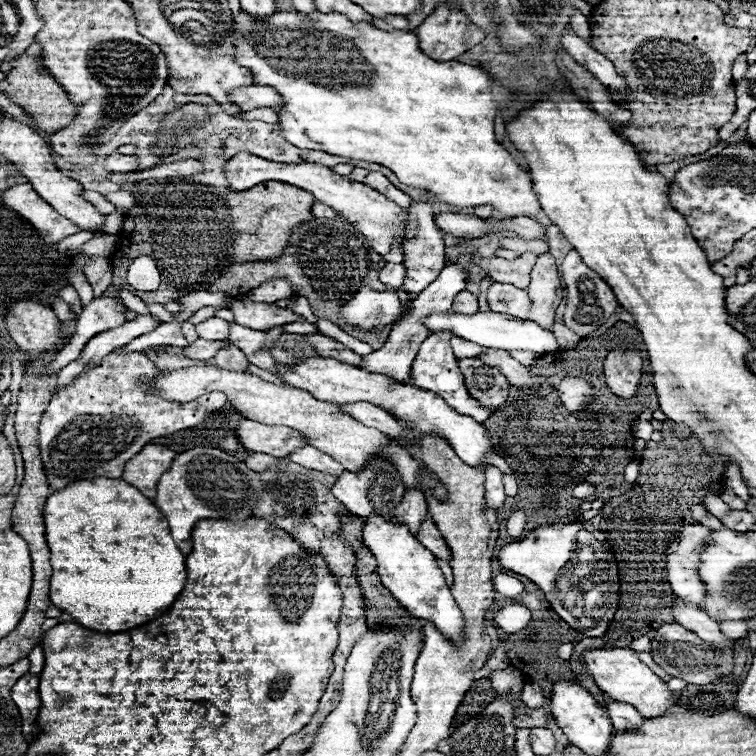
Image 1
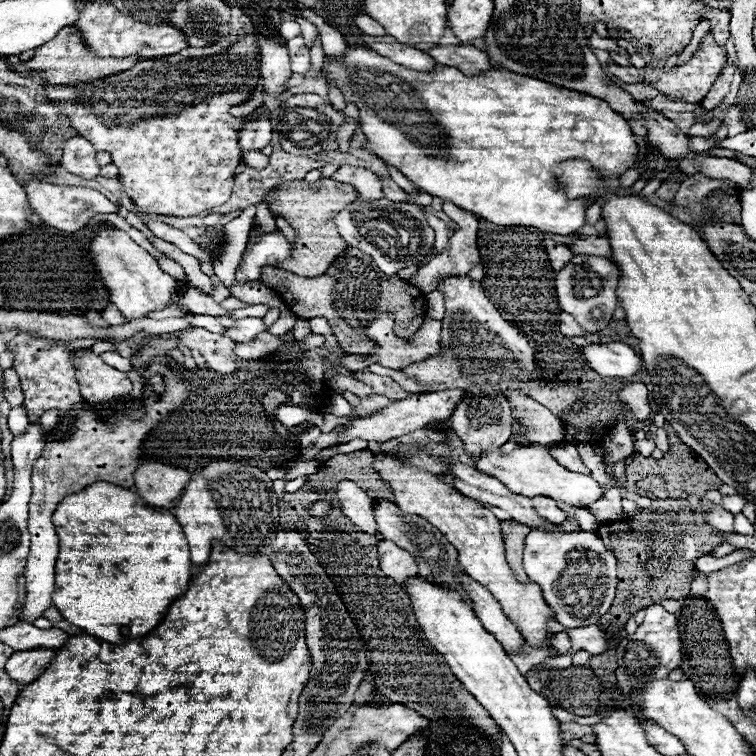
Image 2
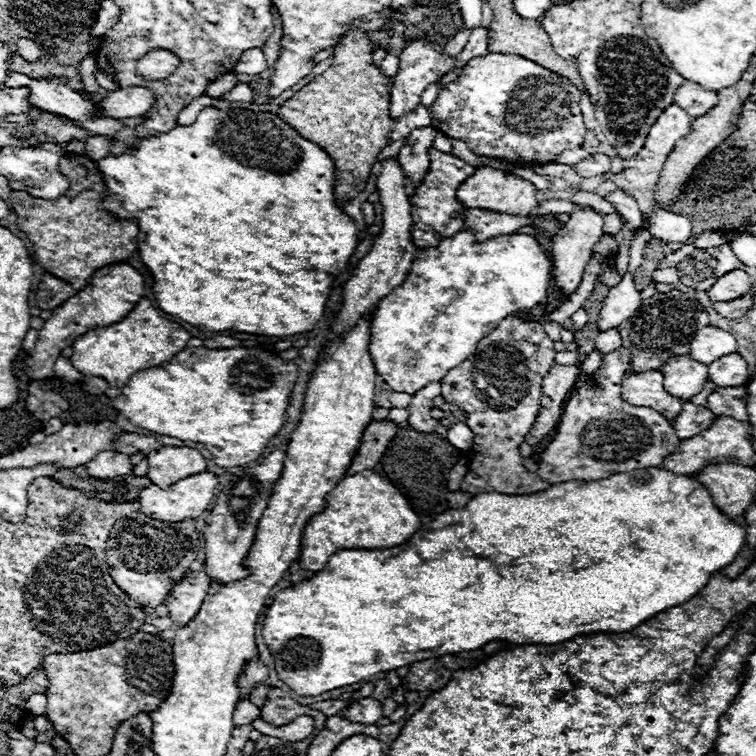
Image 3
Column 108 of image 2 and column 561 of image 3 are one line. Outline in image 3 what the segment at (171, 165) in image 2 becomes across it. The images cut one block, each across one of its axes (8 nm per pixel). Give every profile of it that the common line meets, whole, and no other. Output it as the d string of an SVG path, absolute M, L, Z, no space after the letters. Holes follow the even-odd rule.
M490 54L470 60L466 68L460 70L460 76L438 92L438 98L430 106L432 126L446 134L448 138L458 138L468 144L478 156L500 158L514 164L538 166L554 162L564 150L582 146L586 136L586 126L580 112L580 90L566 78L556 72L542 68L540 64L516 56L516 54Z

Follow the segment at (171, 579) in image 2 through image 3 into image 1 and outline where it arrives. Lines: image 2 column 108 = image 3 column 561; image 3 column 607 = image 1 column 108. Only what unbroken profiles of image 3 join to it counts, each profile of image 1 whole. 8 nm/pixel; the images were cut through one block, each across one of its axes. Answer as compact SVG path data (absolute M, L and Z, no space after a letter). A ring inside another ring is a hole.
M80 480L48 496L44 504L46 540L50 546L52 606L68 612L78 624L96 632L132 630L156 616L162 616L186 584L186 558L174 544L164 514L152 500L124 480Z

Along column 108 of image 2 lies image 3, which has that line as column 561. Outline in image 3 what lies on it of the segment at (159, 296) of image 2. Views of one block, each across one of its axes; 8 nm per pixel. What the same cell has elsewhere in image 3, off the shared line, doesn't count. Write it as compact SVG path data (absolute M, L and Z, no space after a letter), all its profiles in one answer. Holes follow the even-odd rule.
M576 206L574 212L570 214L570 220L554 236L554 244L552 244L552 276L554 276L554 284L564 292L566 298L576 292L576 288L578 288L578 284L582 280L584 266L588 264L588 260L594 254L592 246L604 236L602 226L604 226L604 218L600 214L596 214L592 210L580 210Z

